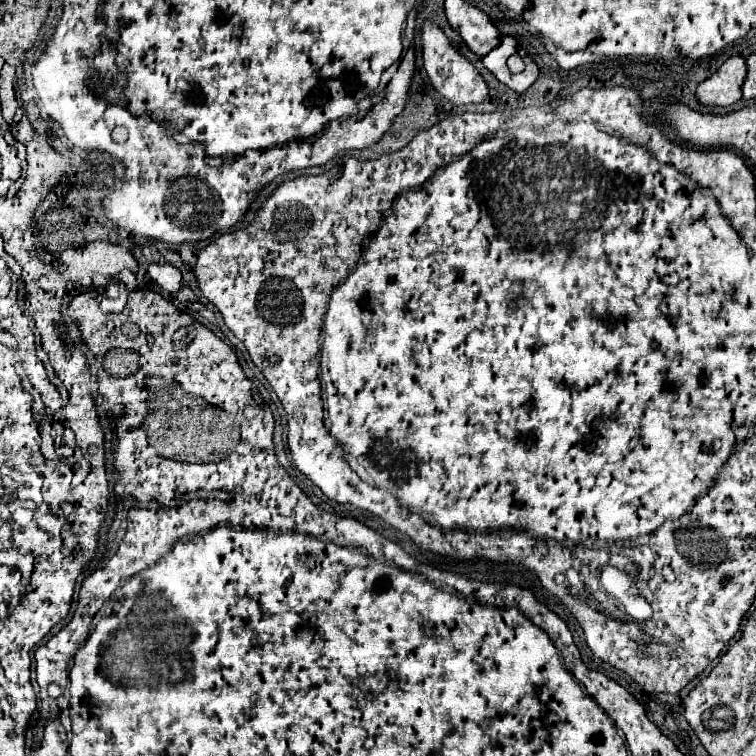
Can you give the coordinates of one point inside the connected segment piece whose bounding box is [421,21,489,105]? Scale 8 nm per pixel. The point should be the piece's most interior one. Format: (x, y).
(453, 76)

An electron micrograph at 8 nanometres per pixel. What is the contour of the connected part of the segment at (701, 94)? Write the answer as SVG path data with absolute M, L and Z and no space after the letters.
M743 57L727 59L717 73L699 83L697 99L703 105L729 107L741 99L741 87L747 75L747 65Z

